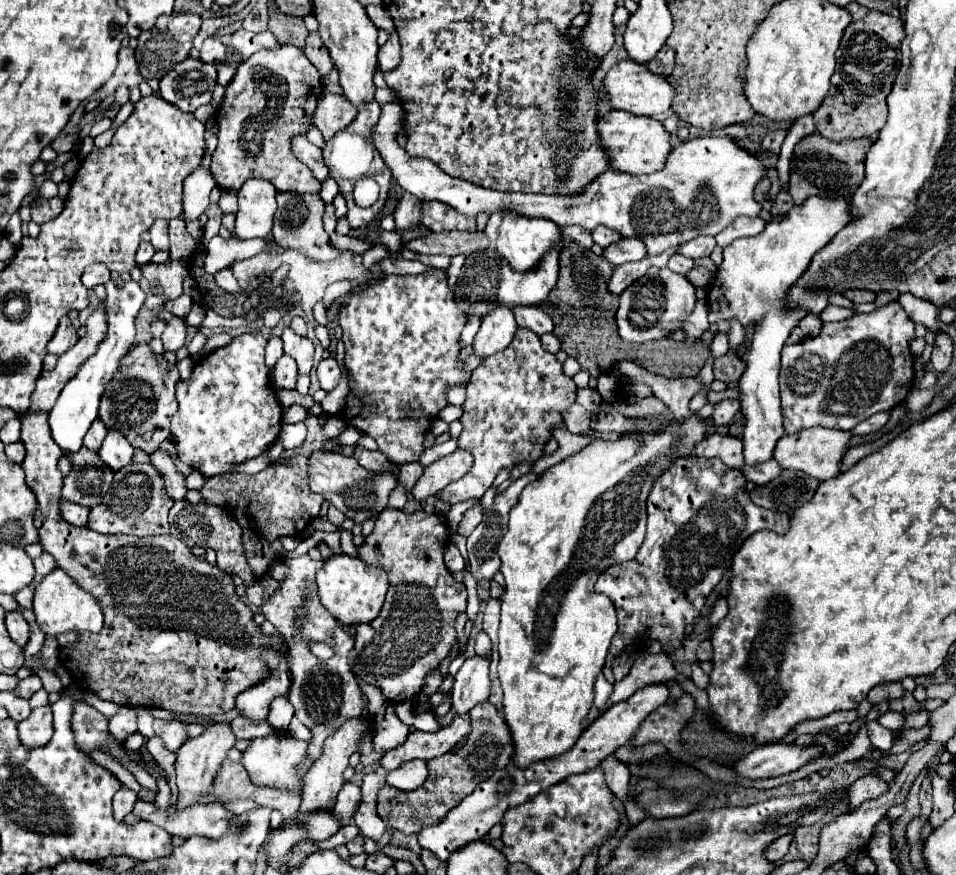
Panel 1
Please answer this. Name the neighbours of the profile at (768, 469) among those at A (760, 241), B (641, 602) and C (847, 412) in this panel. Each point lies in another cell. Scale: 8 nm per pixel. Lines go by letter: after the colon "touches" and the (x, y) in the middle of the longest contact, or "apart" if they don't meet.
A: touches (758, 463)
B: touches (742, 475)
C: apart

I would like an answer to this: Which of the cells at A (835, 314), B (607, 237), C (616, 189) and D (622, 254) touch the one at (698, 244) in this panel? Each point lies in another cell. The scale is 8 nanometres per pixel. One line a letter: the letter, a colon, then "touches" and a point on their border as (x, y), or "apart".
A: apart
B: apart
C: touches (697, 236)
D: apart

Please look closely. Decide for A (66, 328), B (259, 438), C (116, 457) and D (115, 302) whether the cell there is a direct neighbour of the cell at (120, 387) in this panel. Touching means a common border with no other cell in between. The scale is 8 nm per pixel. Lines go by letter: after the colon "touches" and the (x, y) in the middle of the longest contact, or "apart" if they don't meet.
A: apart
B: touches (176, 408)
C: touches (125, 436)
D: touches (111, 378)

